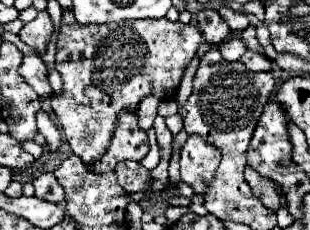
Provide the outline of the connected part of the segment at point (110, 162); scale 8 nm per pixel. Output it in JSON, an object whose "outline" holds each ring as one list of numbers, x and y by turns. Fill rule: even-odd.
{"outline":[[137,113,133,115,121,115,117,121,117,131,113,133,113,143,109,145,109,151,105,153,105,159,97,163,97,167,89,167,93,173,103,173,115,169,119,161,131,159,141,161,149,151,147,135,137,127]]}

